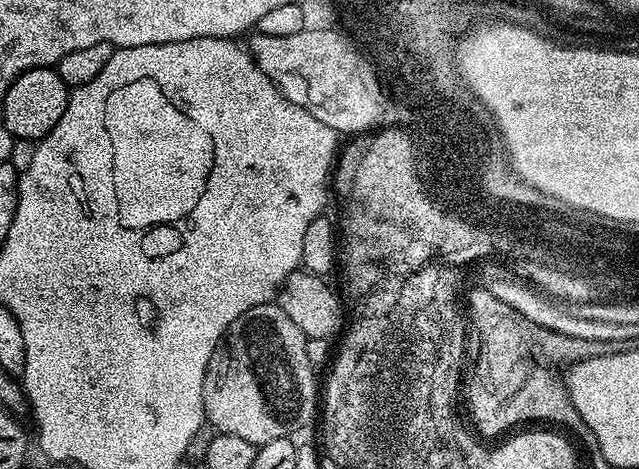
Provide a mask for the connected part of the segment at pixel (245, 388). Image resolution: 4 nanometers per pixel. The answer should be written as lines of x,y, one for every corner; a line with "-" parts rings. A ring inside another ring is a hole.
269,301
246,309
238,321
228,327
219,347
208,362
204,374
204,417
222,435
242,437
257,445
295,436
296,432
307,428
312,414
318,411
317,372
312,370
310,357
306,357
306,336
286,313
282,313
279,302

